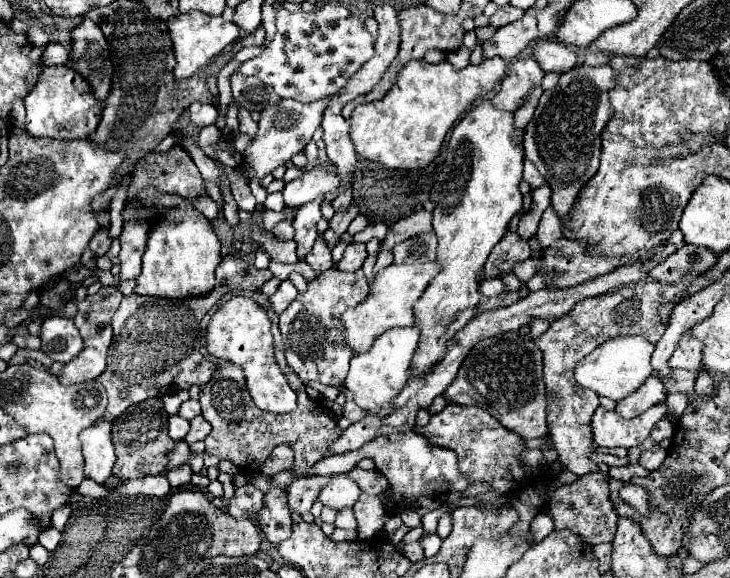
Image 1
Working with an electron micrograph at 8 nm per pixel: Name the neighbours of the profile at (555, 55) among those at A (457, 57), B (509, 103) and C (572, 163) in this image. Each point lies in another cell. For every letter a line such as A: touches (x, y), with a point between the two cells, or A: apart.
A: apart
B: touches (538, 64)
C: touches (567, 70)

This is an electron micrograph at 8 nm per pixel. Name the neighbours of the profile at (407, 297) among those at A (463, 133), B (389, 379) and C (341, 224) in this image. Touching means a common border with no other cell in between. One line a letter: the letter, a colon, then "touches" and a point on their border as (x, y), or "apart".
A: touches (423, 293)
B: touches (382, 334)
C: apart

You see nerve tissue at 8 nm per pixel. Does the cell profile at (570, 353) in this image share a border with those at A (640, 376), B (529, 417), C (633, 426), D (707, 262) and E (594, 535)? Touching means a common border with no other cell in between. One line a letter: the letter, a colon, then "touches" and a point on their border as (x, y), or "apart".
A: touches (596, 348)
B: touches (544, 385)
C: touches (591, 426)
D: touches (671, 283)
E: touches (589, 473)

